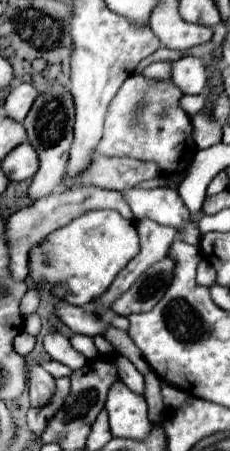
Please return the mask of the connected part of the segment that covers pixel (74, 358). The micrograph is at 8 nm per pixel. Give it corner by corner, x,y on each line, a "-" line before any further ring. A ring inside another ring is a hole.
49,332
43,338
43,346
45,346
45,352
51,356
51,360
57,360
57,362
69,366
71,370
79,370
87,364
87,358
69,344
67,336
63,336
59,332

